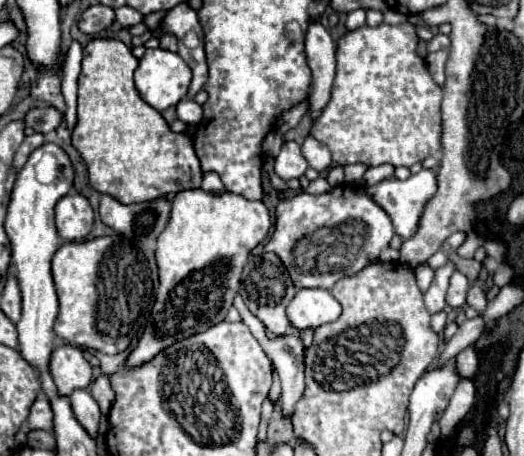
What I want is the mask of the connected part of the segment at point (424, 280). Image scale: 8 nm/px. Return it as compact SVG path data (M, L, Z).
M415 269L415 275L417 275L417 285L419 285L419 289L425 293L427 287L431 285L431 279L435 277L435 271L433 271L433 269Z

